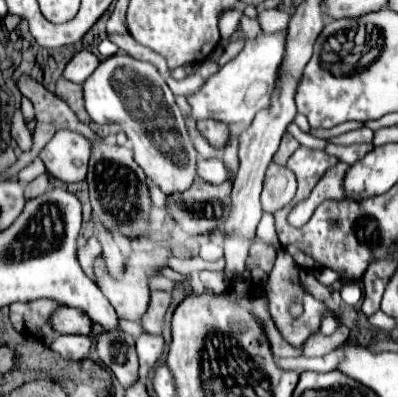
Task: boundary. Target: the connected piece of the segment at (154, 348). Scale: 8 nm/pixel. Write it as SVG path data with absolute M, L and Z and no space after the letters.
M143 333L141 337L137 337L135 345L137 345L139 363L141 363L139 375L141 375L141 379L145 379L145 377L153 371L155 363L161 359L165 343L163 343L163 337L161 337L161 335L149 335L149 333Z

